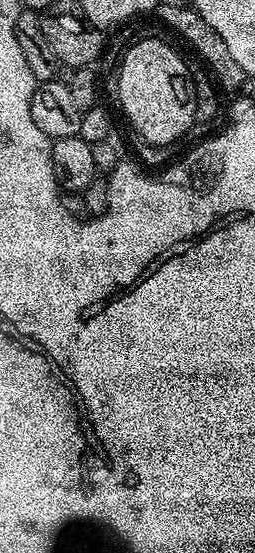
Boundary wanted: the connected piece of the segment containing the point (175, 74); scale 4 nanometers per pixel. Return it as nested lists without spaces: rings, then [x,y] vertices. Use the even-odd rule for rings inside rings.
[[[139,40],[119,64],[119,104],[127,120],[151,144],[171,144],[195,124],[195,91],[188,61],[183,61],[163,40]]]

